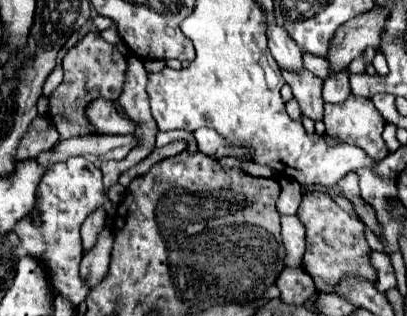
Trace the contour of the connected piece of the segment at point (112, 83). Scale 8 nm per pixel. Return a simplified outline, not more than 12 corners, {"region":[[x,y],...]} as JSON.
{"region":[[95,31],[63,57],[49,95],[61,139],[93,133],[83,111],[121,95],[125,55]]}

